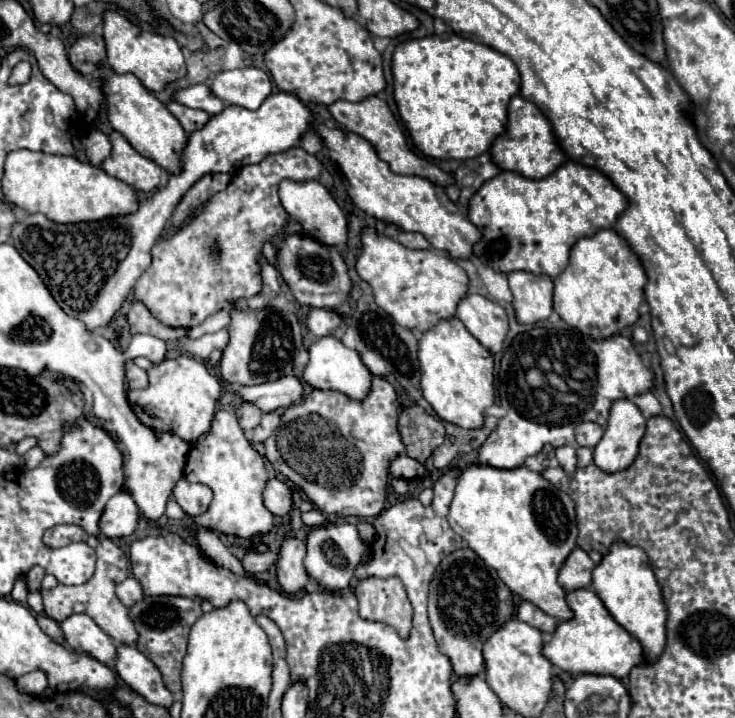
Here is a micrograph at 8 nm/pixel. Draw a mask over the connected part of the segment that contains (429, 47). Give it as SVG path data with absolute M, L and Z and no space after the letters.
M452 31L442 37L430 35L400 43L392 55L392 75L400 119L416 149L432 159L472 159L486 153L492 141L504 133L508 101L520 89L520 75L510 57Z

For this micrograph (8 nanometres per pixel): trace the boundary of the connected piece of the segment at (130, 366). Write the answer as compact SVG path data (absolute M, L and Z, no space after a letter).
M128 361L126 363L126 383L130 389L144 389L144 387L148 387L148 375L144 369L140 369L132 361Z

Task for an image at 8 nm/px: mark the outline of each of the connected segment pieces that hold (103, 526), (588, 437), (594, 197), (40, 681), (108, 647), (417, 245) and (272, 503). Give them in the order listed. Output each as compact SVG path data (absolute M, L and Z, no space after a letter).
M122 491L112 501L108 501L108 509L100 517L100 531L108 539L114 537L128 537L138 527L138 505L134 503L132 495Z
M580 423L576 429L574 429L574 435L576 435L576 443L578 445L584 445L584 447L594 447L596 441L600 441L600 437L604 435L604 429L598 425L598 423Z
M564 161L552 175L538 181L500 171L468 203L468 217L482 233L472 253L496 273L530 271L558 277L568 265L572 245L596 229L610 229L626 205L626 197L608 177L574 161Z
M32 671L26 673L24 677L18 677L16 685L20 691L32 693L32 691L44 691L48 687L48 680L44 671Z
M72 615L60 627L70 649L86 653L100 663L110 663L116 657L114 641L88 615Z
M400 231L398 233L398 241L402 245L408 245L408 249L428 249L430 243L426 241L426 237L422 233L408 233L408 231Z
M270 479L264 489L264 505L272 515L286 515L292 509L292 491L280 479Z

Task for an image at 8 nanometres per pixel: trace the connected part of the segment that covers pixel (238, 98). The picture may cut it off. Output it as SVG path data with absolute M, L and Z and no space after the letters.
M256 67L220 71L212 83L210 91L214 97L222 99L226 105L240 105L246 109L258 109L272 93L270 75Z

